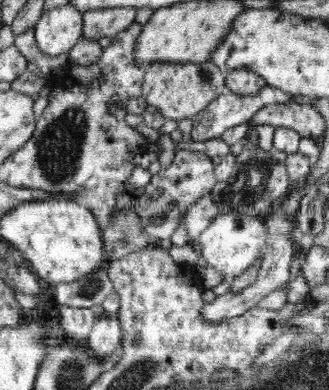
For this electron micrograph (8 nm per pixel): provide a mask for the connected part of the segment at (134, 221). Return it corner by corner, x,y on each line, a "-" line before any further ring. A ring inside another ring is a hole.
132,207
120,209
110,220
110,226
102,231
104,254
110,262
150,246
157,248
162,241
143,232
147,221
138,220

